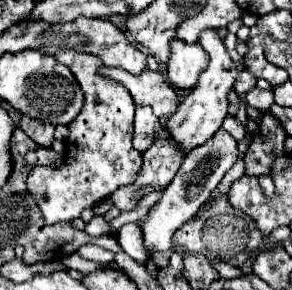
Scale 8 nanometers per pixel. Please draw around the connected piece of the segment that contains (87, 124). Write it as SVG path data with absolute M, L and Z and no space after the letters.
M61 49L55 53L55 59L71 69L85 101L81 113L67 125L69 137L65 139L63 165L57 169L33 167L27 177L27 191L37 201L43 221L49 225L59 221L73 221L81 215L83 209L95 207L97 203L109 199L117 187L135 181L139 165L143 163L141 153L131 143L135 115L131 93L127 93L123 85L115 85L113 79L99 73L105 65L95 55Z

